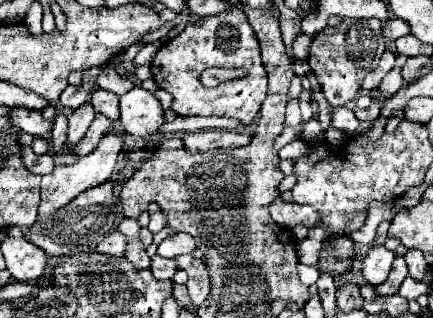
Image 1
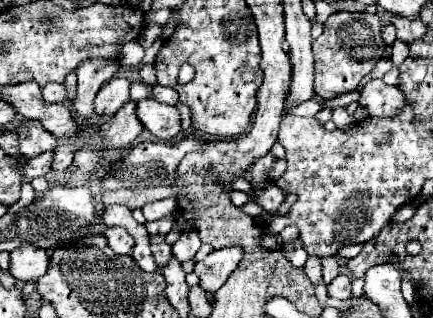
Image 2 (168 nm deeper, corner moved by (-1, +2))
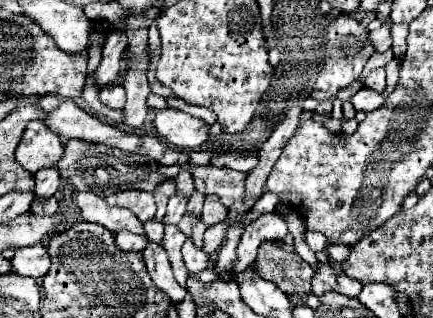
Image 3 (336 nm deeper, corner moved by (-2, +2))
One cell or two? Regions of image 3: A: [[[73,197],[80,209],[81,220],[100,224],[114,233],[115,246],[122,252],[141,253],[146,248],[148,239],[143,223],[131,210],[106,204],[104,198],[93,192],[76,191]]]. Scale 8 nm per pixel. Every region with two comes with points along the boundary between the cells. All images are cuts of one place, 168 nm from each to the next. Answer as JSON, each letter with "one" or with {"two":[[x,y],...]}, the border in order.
{"A":{"two":[[114,233],[127,230],[144,236]]}}

